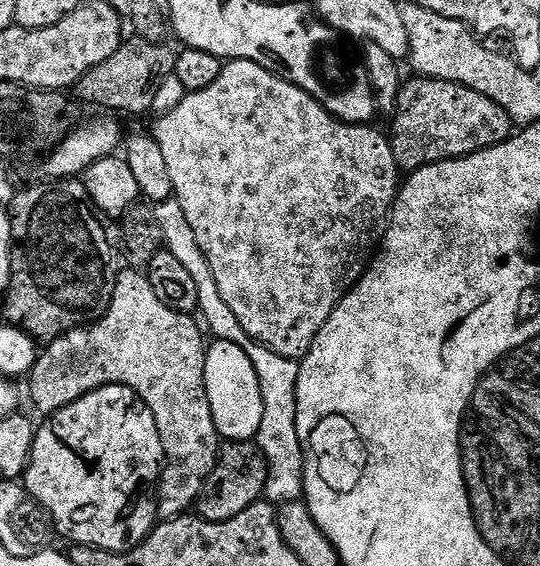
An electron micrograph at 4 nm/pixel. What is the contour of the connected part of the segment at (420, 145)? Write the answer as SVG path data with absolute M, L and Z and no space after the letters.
M422 76L408 77L400 86L399 98L395 101L395 113L390 122L389 137L393 156L403 172L414 172L422 166L432 166L438 162L448 162L450 158L464 158L488 150L507 141L513 133L509 112L505 112L501 104L489 100L489 96L481 96L481 92L473 92L473 88L465 88L456 82Z

